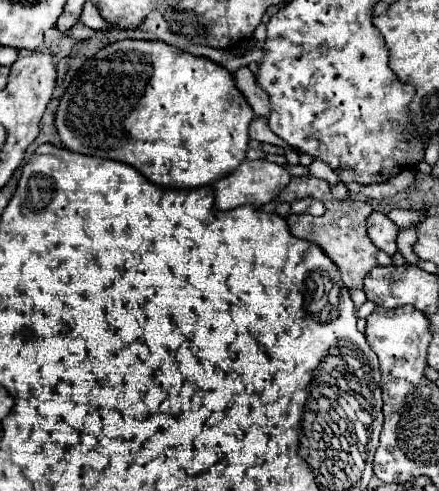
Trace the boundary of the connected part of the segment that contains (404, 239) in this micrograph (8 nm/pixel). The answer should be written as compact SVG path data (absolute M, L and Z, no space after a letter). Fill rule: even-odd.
M415 227L401 231L401 233L399 233L399 237L397 237L397 251L405 257L405 261L407 261L407 263L417 265L417 261L419 261L419 259L417 259L417 257L415 257L415 253L413 253L413 241L415 241Z

